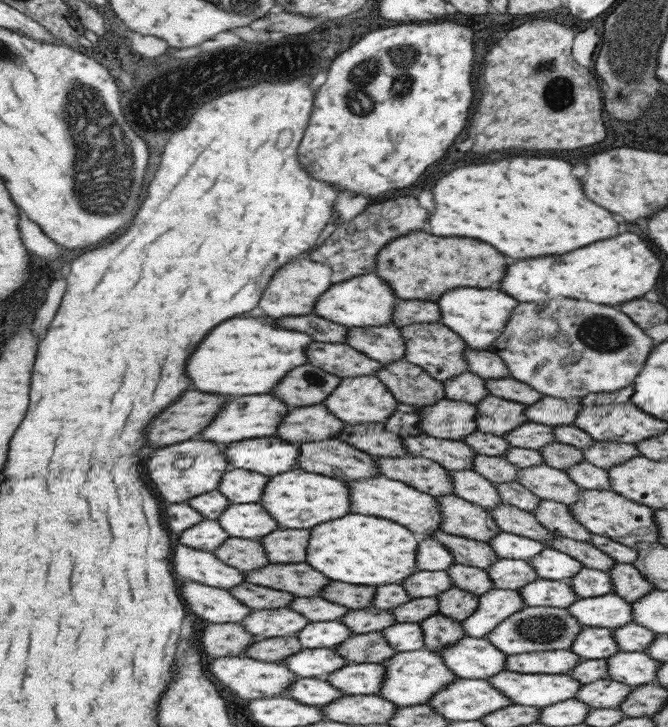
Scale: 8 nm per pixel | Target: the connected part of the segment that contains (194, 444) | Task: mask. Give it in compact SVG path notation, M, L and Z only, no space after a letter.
M185 440L153 452L153 456L145 462L145 476L163 503L185 503L198 494L215 490L220 485L219 470L223 476L229 468L227 458L214 442Z

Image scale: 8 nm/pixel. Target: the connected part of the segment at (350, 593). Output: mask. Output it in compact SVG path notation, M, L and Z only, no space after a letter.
M331 582L321 590L320 597L355 610L371 607L374 594L375 588L371 586L349 586L345 582Z

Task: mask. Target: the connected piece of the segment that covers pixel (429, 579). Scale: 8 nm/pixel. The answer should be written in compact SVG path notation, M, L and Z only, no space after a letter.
M415 570L411 576L403 580L403 588L410 598L435 597L441 591L454 586L447 571L419 571Z

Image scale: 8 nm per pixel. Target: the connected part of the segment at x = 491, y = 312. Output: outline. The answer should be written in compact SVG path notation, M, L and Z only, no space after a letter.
M457 288L447 290L439 302L441 324L447 326L451 332L457 334L468 348L487 350L487 348L501 335L500 329L505 327L512 310L515 309L515 300L499 290L477 290L477 288Z

